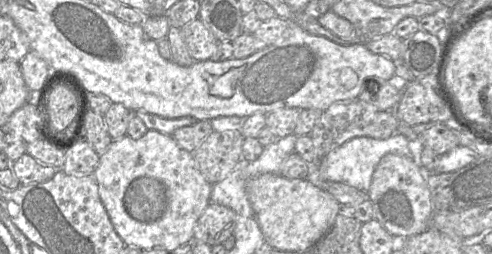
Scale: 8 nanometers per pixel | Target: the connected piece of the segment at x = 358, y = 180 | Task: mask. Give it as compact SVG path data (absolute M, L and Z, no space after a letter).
M395 133L386 139L355 137L331 150L320 159L318 164L310 164L307 180L316 185L324 181L342 182L367 192L373 172L380 159L391 153L411 157L408 140L402 134Z

